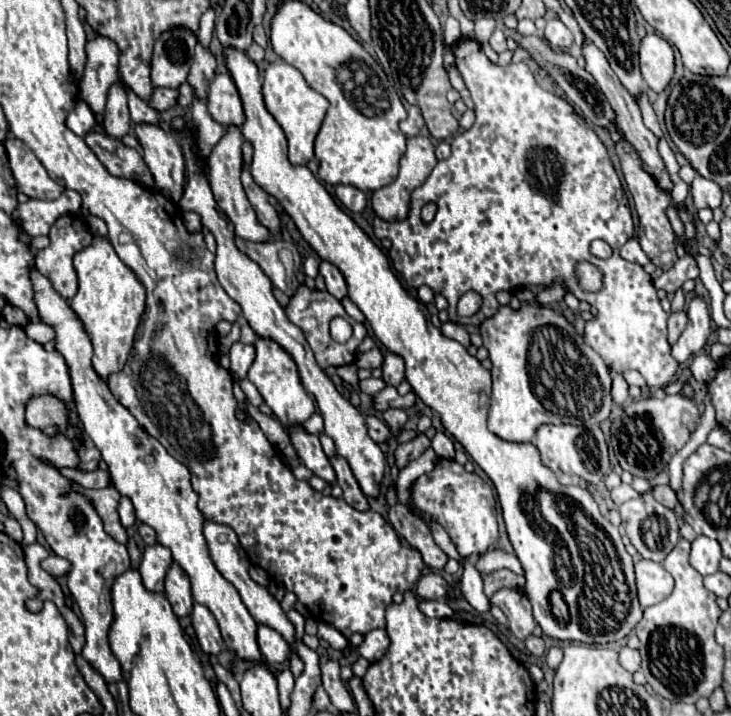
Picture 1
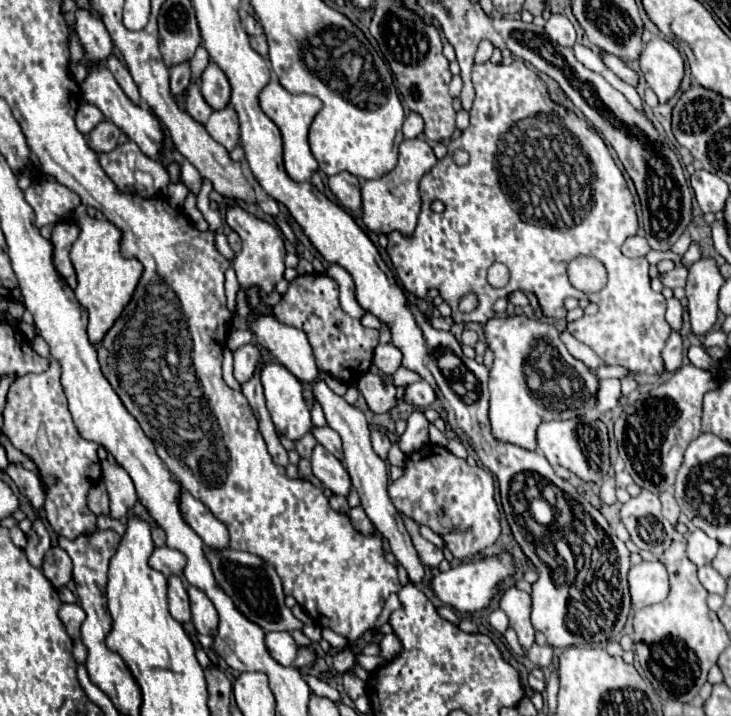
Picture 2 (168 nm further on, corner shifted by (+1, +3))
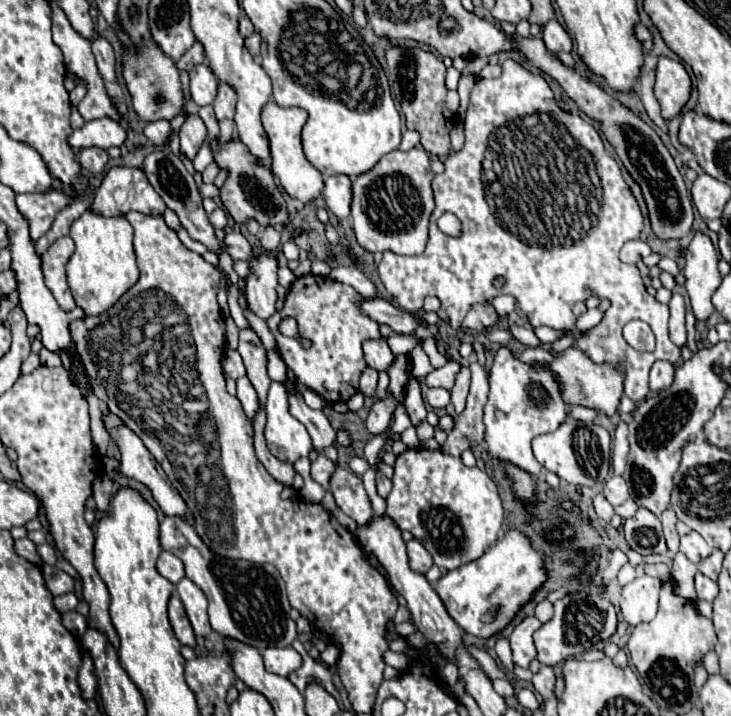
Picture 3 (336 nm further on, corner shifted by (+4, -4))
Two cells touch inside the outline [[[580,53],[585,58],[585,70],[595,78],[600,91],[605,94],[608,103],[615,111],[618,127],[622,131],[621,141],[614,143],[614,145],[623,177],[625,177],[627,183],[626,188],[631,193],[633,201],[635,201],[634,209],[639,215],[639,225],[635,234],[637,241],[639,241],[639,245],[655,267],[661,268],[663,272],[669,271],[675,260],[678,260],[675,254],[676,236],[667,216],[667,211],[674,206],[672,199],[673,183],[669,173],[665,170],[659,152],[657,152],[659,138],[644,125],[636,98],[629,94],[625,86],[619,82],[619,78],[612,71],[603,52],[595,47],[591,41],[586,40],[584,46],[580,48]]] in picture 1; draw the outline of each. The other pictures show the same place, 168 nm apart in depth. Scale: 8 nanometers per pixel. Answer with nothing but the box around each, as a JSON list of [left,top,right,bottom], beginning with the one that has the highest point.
[[580,40,673,190],[614,137,678,271]]

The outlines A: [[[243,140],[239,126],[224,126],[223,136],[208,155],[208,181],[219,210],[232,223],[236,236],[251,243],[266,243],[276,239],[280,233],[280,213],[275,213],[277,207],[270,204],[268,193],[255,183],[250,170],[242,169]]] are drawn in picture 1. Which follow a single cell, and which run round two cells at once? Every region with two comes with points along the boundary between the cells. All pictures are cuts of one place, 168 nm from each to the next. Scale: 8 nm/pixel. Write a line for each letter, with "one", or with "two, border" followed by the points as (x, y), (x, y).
A: two, border (242, 169), (239, 178), (246, 199), (256, 218), (275, 237)

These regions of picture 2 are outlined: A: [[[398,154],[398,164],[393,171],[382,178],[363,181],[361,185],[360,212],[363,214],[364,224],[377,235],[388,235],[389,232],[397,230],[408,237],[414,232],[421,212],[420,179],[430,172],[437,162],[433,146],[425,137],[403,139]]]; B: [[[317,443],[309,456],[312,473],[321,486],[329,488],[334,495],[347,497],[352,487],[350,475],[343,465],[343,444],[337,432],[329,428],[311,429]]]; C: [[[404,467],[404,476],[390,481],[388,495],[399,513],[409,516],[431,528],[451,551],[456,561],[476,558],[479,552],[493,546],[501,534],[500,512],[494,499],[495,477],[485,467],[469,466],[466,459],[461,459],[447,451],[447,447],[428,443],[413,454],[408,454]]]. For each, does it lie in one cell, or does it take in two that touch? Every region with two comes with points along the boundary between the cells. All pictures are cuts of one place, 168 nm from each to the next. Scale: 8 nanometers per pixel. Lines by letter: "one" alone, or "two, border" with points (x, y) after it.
A: one
B: two, border (317, 443), (330, 453), (342, 461)
C: one

